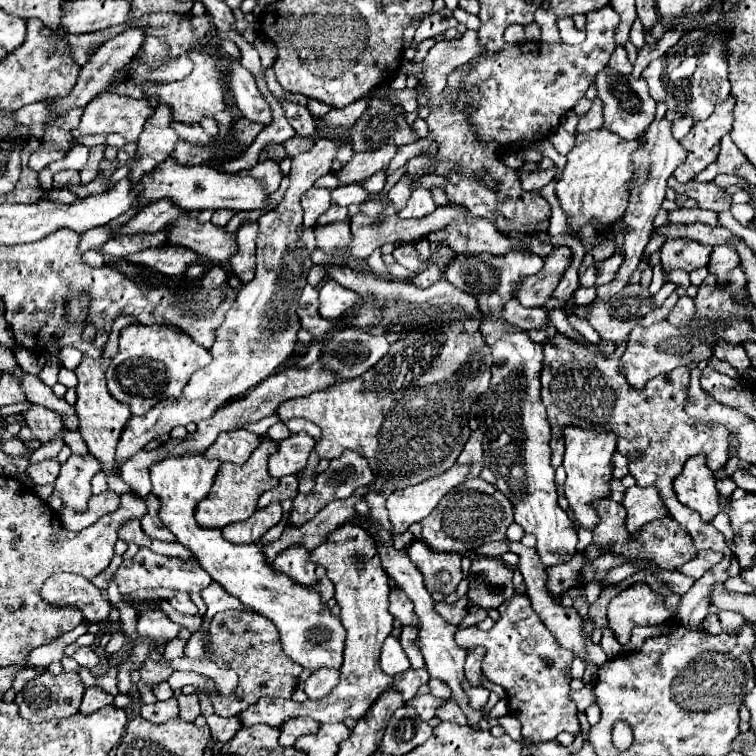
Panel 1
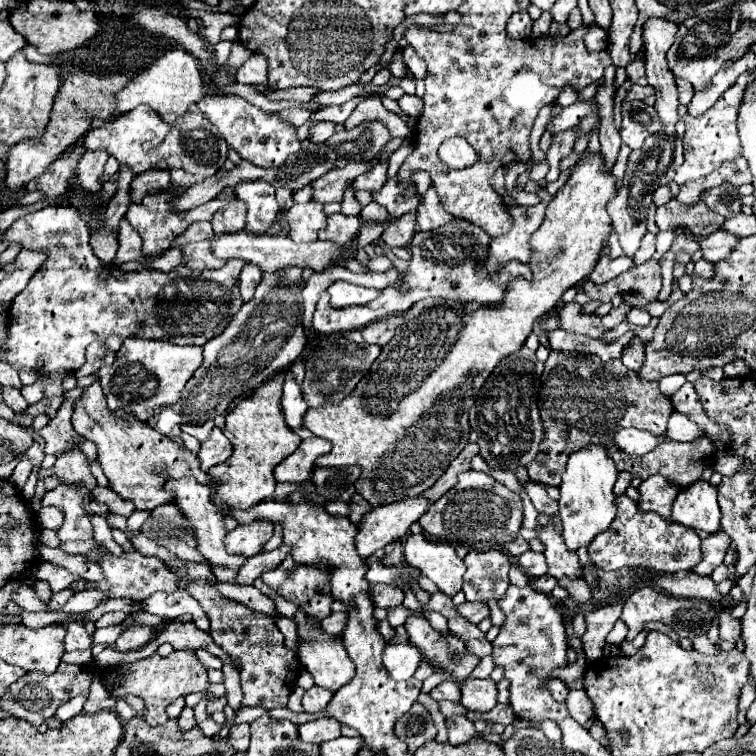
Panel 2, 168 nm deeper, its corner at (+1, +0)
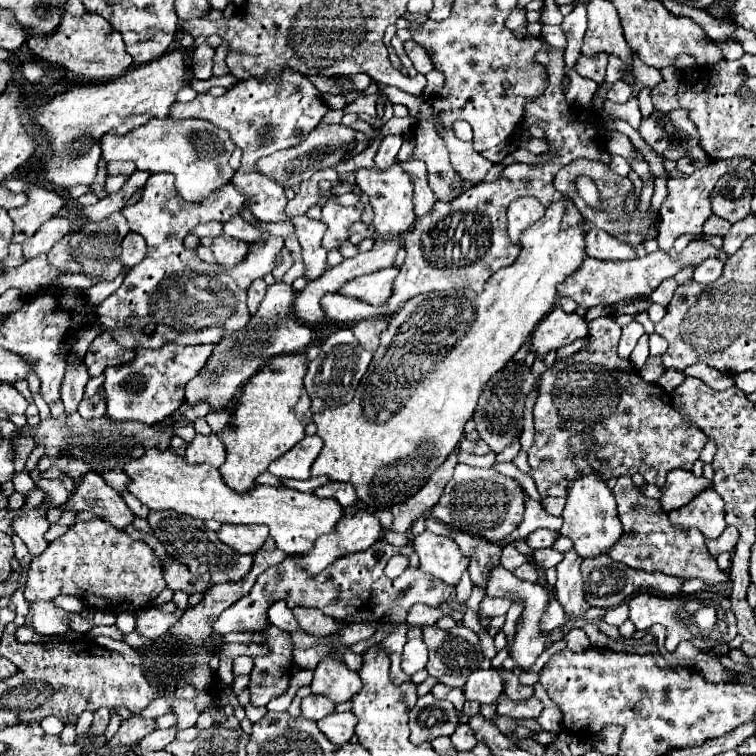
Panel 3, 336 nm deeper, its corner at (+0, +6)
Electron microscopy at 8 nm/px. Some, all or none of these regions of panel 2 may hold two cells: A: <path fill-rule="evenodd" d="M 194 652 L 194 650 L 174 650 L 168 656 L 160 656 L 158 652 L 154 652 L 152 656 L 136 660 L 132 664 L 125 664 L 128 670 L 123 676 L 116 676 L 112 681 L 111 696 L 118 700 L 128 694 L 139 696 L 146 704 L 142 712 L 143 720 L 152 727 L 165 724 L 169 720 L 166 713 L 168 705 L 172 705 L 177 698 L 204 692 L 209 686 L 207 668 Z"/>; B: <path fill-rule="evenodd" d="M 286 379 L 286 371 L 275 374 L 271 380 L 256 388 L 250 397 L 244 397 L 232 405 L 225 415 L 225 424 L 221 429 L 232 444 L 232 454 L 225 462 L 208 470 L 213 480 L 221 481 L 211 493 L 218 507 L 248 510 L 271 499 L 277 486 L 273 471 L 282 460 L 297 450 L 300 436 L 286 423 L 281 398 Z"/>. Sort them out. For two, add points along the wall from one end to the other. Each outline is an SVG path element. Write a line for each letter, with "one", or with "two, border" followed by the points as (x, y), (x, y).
A: one
B: one

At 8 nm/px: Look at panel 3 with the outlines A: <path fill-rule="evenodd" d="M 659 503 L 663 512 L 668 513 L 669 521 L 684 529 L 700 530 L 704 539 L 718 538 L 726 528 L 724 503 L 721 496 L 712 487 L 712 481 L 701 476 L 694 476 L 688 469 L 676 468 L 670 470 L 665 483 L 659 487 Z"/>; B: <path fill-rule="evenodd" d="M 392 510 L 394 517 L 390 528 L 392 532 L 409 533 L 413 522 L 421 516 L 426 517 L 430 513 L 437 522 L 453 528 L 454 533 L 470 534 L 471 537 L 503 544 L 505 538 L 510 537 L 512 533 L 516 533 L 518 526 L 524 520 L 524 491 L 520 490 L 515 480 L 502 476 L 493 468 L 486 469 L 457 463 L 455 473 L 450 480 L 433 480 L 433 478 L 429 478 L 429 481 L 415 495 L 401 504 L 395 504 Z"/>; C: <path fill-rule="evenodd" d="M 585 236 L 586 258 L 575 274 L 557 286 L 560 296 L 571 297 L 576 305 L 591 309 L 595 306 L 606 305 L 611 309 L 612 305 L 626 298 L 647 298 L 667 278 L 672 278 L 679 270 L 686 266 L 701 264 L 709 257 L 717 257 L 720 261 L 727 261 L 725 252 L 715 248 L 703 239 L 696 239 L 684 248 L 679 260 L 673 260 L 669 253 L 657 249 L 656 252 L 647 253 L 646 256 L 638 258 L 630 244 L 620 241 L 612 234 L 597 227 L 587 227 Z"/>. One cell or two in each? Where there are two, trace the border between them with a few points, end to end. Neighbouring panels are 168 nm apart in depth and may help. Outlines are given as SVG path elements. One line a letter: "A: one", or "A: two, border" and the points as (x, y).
A: two, border (711, 487), (706, 487), (699, 491), (686, 503), (668, 513)
B: two, border (449, 480), (444, 485), (442, 494), (432, 506), (430, 512)
C: two, border (586, 257), (596, 257), (602, 260), (627, 260), (636, 257)

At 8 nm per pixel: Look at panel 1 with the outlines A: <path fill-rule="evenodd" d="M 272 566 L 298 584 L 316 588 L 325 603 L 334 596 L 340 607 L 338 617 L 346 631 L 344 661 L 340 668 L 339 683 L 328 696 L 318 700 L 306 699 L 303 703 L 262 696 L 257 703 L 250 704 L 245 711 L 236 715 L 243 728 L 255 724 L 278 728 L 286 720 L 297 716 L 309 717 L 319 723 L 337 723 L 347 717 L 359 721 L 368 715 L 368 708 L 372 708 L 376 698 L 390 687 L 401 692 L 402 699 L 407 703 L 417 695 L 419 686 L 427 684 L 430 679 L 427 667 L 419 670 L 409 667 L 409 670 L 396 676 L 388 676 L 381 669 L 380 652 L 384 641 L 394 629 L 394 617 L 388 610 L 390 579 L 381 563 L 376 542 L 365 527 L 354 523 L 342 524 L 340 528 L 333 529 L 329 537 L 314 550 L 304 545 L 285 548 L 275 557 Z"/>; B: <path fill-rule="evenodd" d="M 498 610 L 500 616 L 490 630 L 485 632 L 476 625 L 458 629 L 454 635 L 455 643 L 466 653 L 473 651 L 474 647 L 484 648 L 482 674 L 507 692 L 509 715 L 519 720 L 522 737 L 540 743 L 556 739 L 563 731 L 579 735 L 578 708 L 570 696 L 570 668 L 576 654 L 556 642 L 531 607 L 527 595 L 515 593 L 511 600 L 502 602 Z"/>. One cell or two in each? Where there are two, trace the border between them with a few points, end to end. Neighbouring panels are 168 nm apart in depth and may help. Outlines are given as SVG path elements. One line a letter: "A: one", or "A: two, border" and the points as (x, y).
A: two, border (310, 550), (309, 557), (325, 569), (325, 574), (333, 585), (334, 595)
B: one

